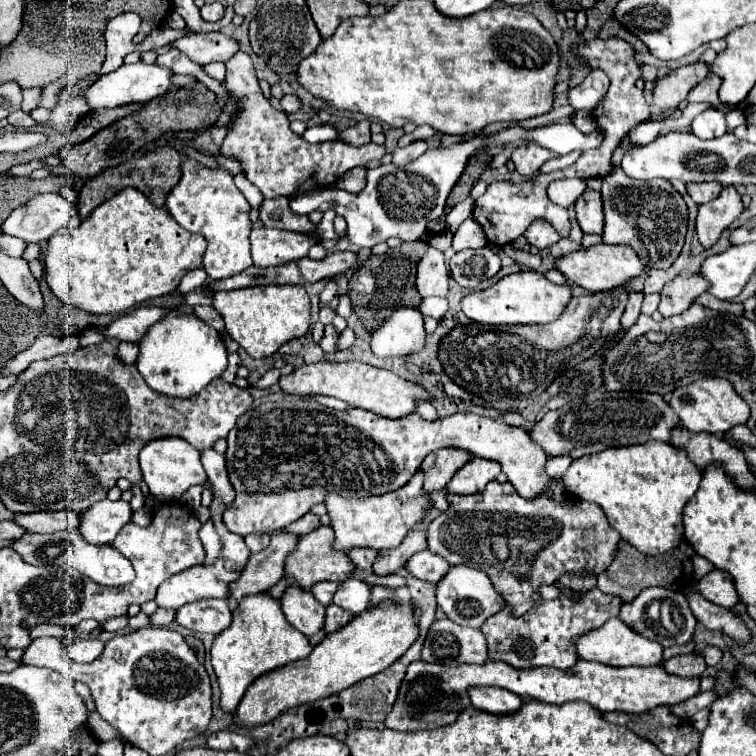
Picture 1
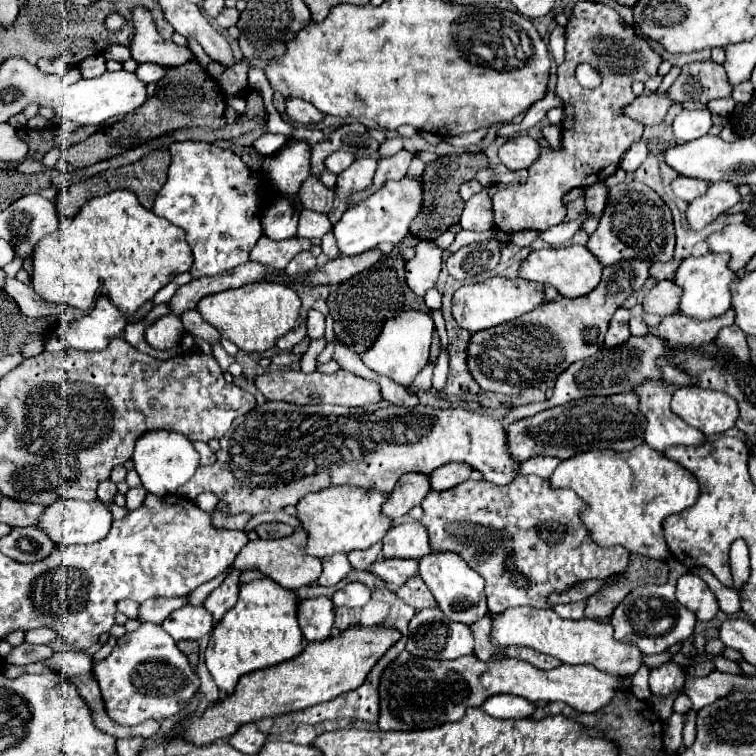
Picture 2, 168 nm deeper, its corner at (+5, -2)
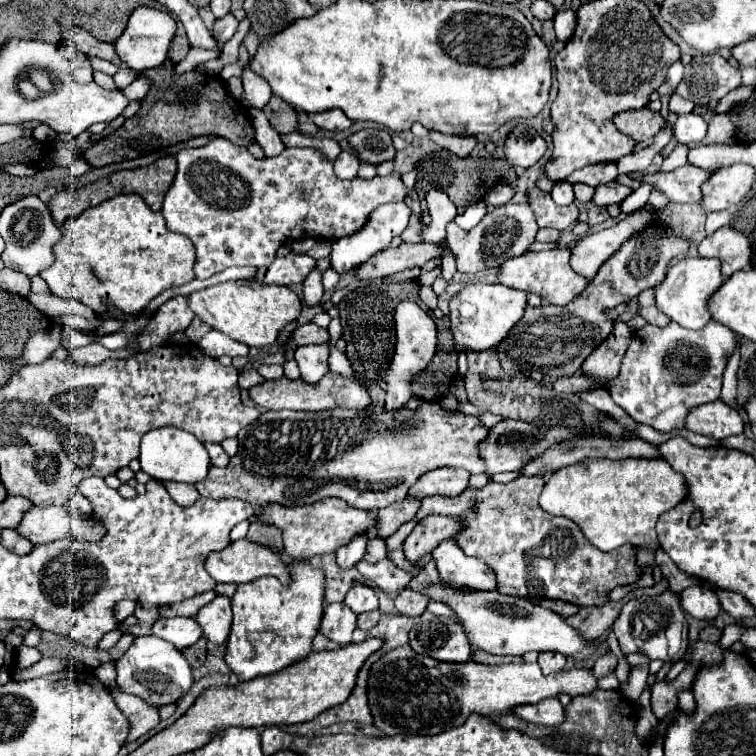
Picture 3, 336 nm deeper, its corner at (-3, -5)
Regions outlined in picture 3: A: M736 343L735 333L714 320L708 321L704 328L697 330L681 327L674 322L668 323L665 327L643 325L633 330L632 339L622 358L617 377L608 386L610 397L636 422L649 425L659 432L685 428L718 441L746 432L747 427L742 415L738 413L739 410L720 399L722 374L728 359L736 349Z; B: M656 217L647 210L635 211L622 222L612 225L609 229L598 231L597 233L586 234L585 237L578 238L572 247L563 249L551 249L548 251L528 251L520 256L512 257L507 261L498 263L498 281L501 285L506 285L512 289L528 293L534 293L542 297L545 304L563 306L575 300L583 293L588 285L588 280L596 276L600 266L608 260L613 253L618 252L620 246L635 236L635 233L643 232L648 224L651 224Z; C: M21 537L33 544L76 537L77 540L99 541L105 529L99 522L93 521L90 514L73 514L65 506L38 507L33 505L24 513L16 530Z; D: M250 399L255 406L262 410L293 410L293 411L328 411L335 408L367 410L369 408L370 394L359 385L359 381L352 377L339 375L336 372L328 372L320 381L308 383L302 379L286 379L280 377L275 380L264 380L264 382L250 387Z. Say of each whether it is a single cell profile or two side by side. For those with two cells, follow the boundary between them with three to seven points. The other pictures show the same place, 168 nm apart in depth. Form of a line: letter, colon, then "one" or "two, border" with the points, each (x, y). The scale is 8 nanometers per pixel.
A: two, border (719, 398), (694, 406), (685, 416), (685, 427)
B: two, border (569, 249), (569, 264), (582, 276), (588, 278)
C: one
D: one

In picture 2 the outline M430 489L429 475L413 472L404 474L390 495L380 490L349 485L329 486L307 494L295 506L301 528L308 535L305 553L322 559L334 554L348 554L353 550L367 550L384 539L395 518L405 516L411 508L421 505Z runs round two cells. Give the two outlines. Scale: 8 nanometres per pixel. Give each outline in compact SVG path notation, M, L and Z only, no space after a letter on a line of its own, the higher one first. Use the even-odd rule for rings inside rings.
M406 473L396 483L388 499L382 506L385 517L395 520L409 514L411 508L421 505L430 492L429 475L424 473Z
M341 485L329 486L301 498L295 507L301 528L308 535L305 553L322 559L334 554L348 554L353 550L367 550L381 542L393 527L393 520L382 513L382 506L388 497L380 490Z

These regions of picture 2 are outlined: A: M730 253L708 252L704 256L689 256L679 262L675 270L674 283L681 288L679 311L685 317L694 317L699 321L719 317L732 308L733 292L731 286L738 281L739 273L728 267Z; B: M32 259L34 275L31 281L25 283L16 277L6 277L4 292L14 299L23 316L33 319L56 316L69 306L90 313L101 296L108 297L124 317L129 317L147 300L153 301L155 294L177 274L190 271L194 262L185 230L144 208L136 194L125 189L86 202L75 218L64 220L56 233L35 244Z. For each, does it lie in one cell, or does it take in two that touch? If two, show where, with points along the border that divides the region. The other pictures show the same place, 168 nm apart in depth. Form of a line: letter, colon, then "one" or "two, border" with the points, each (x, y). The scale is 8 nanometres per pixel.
A: one
B: two, border (30, 282), (31, 286), (46, 301), (64, 303), (68, 306)

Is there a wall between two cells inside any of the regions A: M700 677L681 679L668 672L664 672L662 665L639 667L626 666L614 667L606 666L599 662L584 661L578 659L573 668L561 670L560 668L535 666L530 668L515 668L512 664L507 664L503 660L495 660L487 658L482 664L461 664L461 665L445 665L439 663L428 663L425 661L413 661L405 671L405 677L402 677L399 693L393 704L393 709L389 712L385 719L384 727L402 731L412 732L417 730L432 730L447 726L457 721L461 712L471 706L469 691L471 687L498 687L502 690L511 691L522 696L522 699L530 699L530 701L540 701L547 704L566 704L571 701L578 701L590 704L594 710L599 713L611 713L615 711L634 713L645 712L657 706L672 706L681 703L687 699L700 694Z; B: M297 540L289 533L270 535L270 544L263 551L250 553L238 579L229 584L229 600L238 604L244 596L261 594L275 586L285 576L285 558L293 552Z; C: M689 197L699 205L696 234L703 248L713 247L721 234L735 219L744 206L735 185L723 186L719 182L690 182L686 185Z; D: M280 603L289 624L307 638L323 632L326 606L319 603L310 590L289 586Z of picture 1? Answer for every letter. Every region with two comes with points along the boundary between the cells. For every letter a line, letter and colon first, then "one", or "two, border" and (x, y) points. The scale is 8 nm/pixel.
A: one
B: one
C: two, border (723, 186), (711, 201), (699, 205)
D: one

